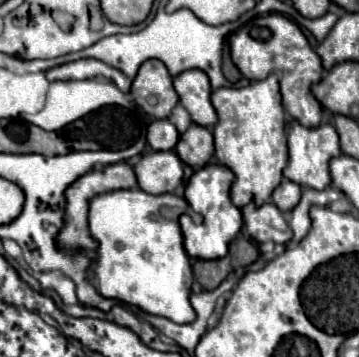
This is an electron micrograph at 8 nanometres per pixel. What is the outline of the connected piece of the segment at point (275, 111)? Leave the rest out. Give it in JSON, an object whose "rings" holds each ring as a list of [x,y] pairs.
{"rings":[[[270,74],[244,88],[218,88],[212,92],[212,104],[218,112],[218,124],[214,126],[216,158],[236,174],[230,192],[234,206],[242,208],[248,202],[262,206],[270,202],[270,194],[282,182],[282,170],[288,162],[278,76]]]}

